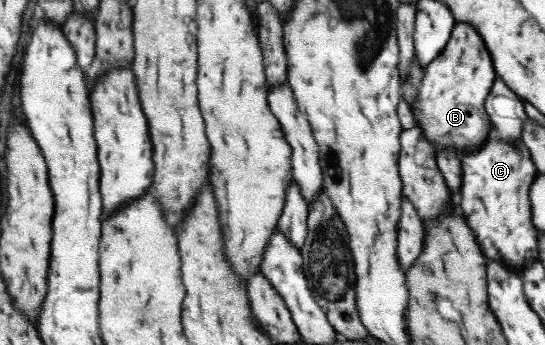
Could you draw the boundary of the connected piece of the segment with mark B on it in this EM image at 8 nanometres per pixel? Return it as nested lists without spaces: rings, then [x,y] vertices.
[[[457,22],[445,51],[426,67],[420,96],[414,103],[416,124],[424,130],[424,136],[434,146],[436,155],[440,154],[442,148],[456,148],[466,155],[485,143],[493,130],[484,111],[484,99],[496,74],[493,58],[480,34],[470,22]]]

